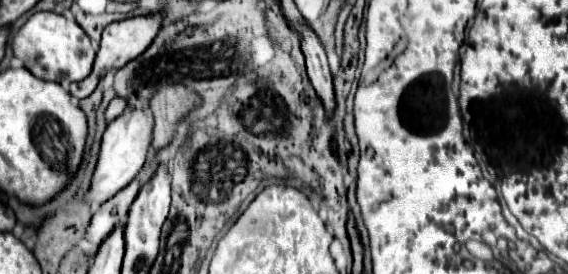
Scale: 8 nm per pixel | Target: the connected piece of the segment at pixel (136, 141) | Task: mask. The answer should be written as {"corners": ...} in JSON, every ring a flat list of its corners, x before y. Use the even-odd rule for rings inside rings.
{"corners":[[125,111,121,117,111,121,103,133,95,173,91,177,89,189,83,195,83,203,89,207,103,205,115,193,119,193,125,185,129,185,137,177,137,173,141,171,141,167,147,159,149,145,151,145,151,123,149,123,149,117,145,113]]}

